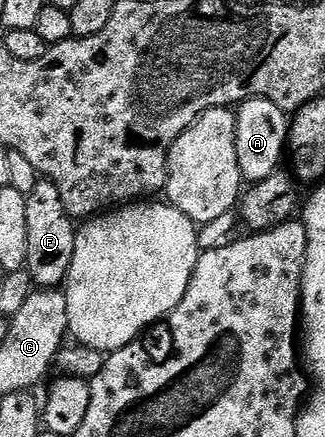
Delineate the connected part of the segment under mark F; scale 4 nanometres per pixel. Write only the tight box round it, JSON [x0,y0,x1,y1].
[26,180,78,288]

